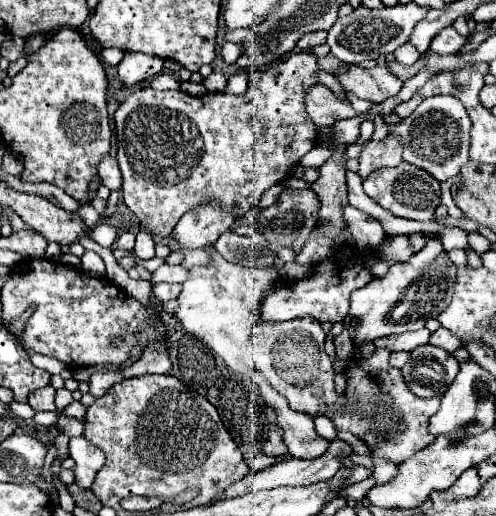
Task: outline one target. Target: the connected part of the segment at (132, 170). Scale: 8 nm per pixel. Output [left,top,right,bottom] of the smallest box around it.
[114,51,318,237]

